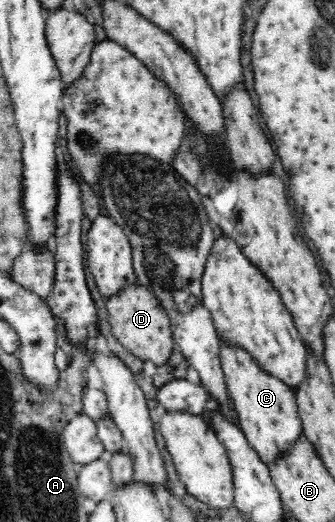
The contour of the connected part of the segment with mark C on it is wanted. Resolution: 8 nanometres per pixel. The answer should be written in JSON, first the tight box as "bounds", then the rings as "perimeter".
{"bounds":[220,340,303,462],"perimeter":[[[220,340],[220,361],[225,383],[233,408],[238,414],[238,424],[248,444],[257,451],[262,462],[274,462],[280,454],[288,452],[303,434],[295,391],[279,378],[260,369],[254,357],[239,346],[229,346]]]}

